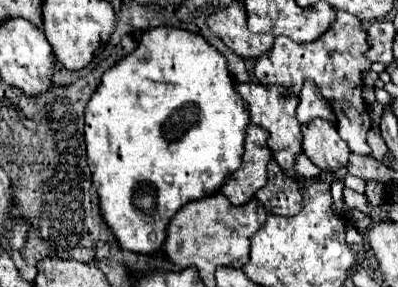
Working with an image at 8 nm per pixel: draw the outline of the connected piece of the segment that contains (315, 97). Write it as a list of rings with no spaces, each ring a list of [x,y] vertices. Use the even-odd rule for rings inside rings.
[[[306,81],[302,91],[300,91],[300,105],[296,109],[296,117],[300,123],[308,123],[316,117],[328,119],[332,123],[336,121],[336,115],[334,115],[330,103],[326,103],[326,99],[318,91],[316,83],[310,83],[310,81]]]

